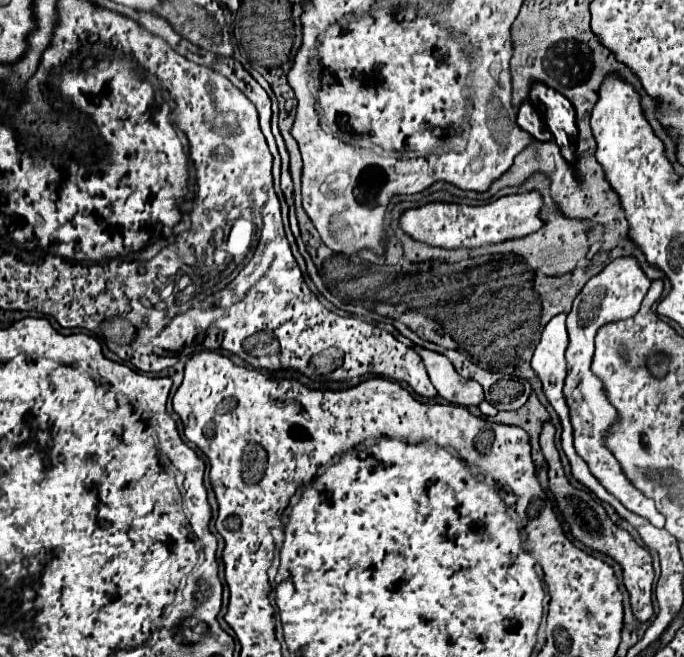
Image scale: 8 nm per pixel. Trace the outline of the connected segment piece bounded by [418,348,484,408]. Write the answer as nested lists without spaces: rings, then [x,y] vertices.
[[[418,348],[418,354],[426,366],[434,388],[444,400],[448,400],[450,404],[460,404],[464,408],[480,406],[480,402],[484,402],[482,386],[474,380],[464,380],[446,356],[430,352],[426,348]]]

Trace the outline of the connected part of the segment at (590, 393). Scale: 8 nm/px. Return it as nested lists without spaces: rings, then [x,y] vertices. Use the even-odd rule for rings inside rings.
[[[634,256],[616,258],[600,274],[592,276],[584,284],[584,288],[580,290],[580,294],[576,296],[576,300],[572,304],[568,320],[566,320],[570,344],[568,344],[568,350],[566,350],[568,376],[566,376],[566,382],[564,382],[564,398],[566,398],[568,410],[570,410],[574,448],[578,452],[578,456],[588,464],[594,478],[598,478],[598,482],[602,482],[602,486],[608,492],[612,492],[612,496],[616,496],[630,512],[634,512],[638,516],[644,516],[656,528],[664,528],[664,516],[656,510],[654,502],[650,498],[646,498],[640,490],[636,490],[626,480],[626,476],[620,470],[620,464],[616,462],[612,452],[602,444],[604,430],[612,422],[616,422],[618,414],[612,408],[612,404],[606,400],[600,380],[590,372],[590,362],[592,362],[592,354],[594,354],[594,336],[596,336],[598,328],[606,322],[624,320],[624,318],[634,316],[640,310],[640,304],[642,304],[648,288],[650,288],[650,280],[644,274],[644,270],[640,268],[638,258],[634,258]]]

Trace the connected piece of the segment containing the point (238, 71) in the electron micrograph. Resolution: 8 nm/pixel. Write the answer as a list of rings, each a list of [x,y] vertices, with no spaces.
[[[232,58],[222,60],[222,62],[214,62],[212,70],[220,70],[220,74],[226,74],[228,80],[256,106],[258,116],[260,116],[260,128],[264,132],[268,147],[273,155],[273,168],[272,175],[274,180],[274,189],[281,205],[281,215],[284,225],[285,235],[290,244],[292,254],[301,269],[304,279],[309,279],[307,275],[306,263],[298,251],[296,240],[291,232],[289,225],[289,207],[284,198],[283,192],[280,187],[281,175],[281,158],[277,149],[275,138],[270,132],[270,96],[266,94],[266,90],[242,68],[242,64],[234,62]]]

